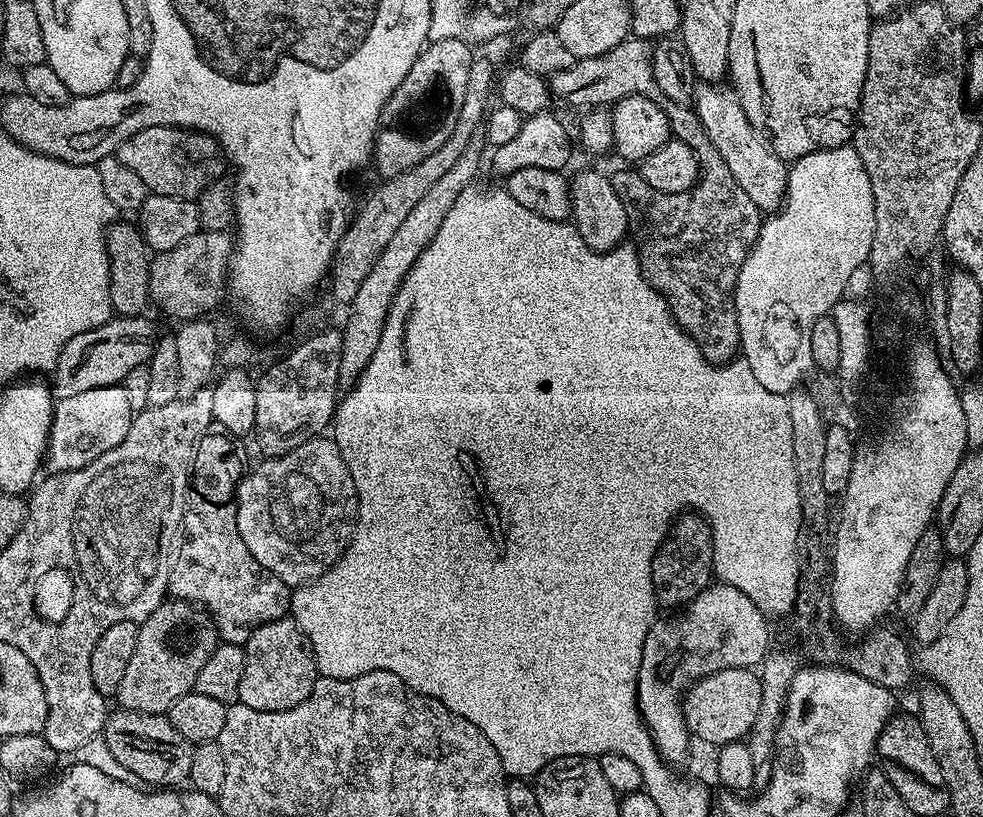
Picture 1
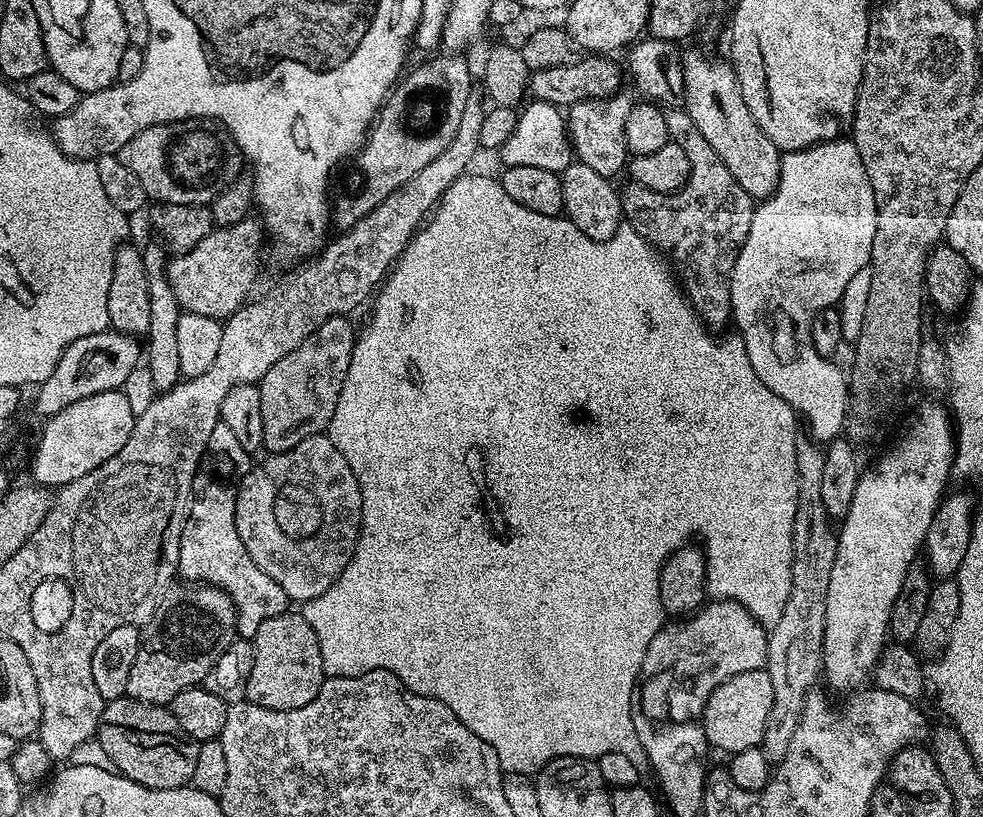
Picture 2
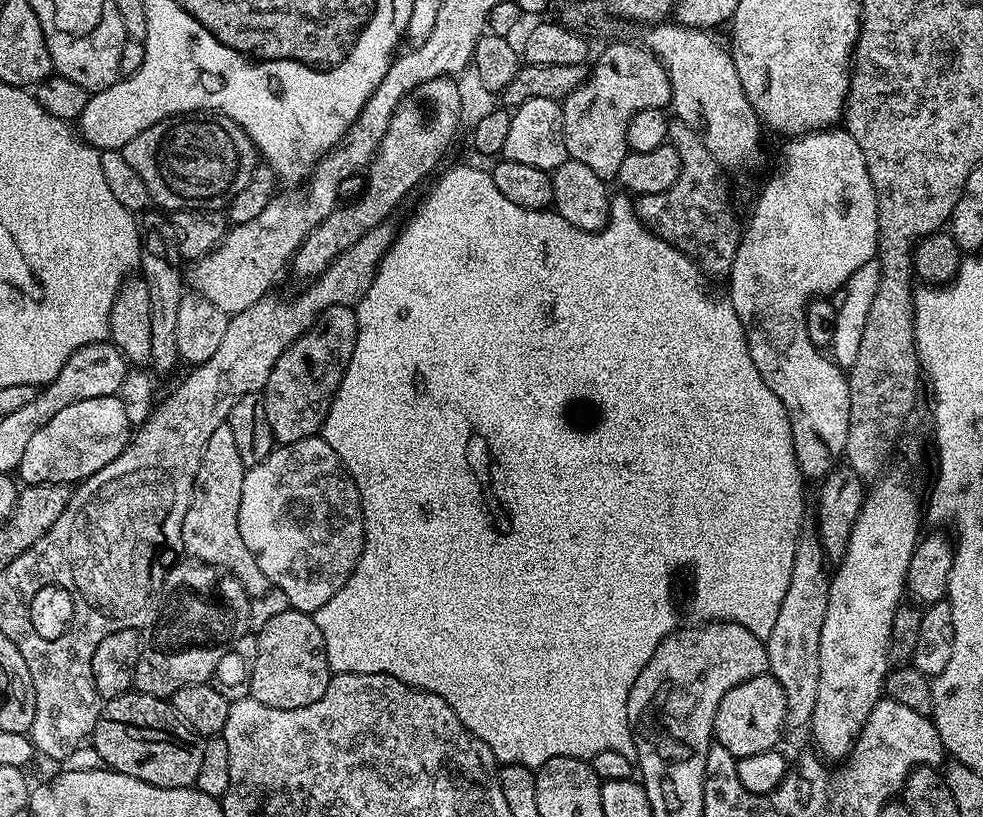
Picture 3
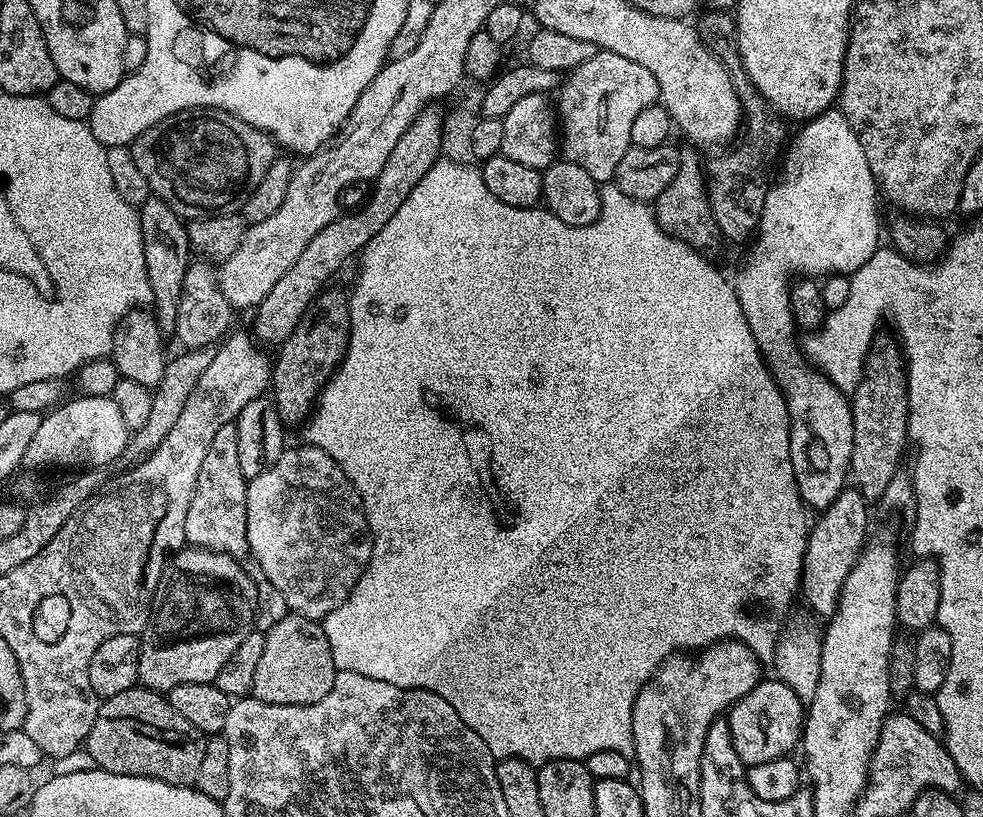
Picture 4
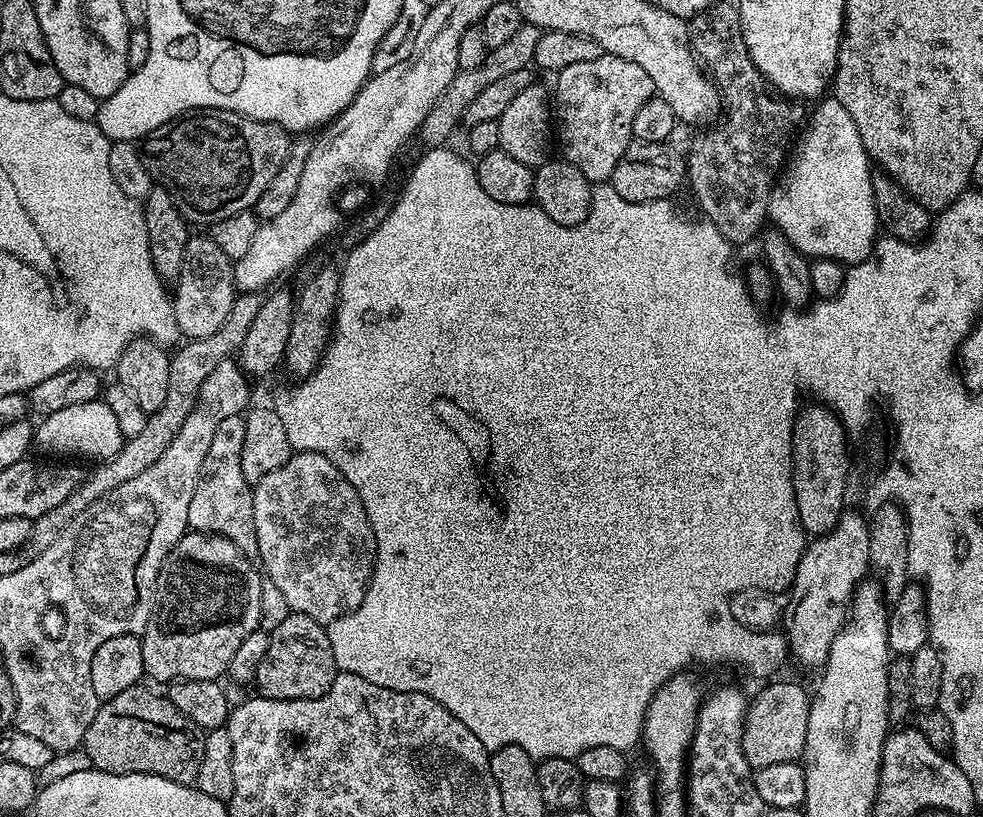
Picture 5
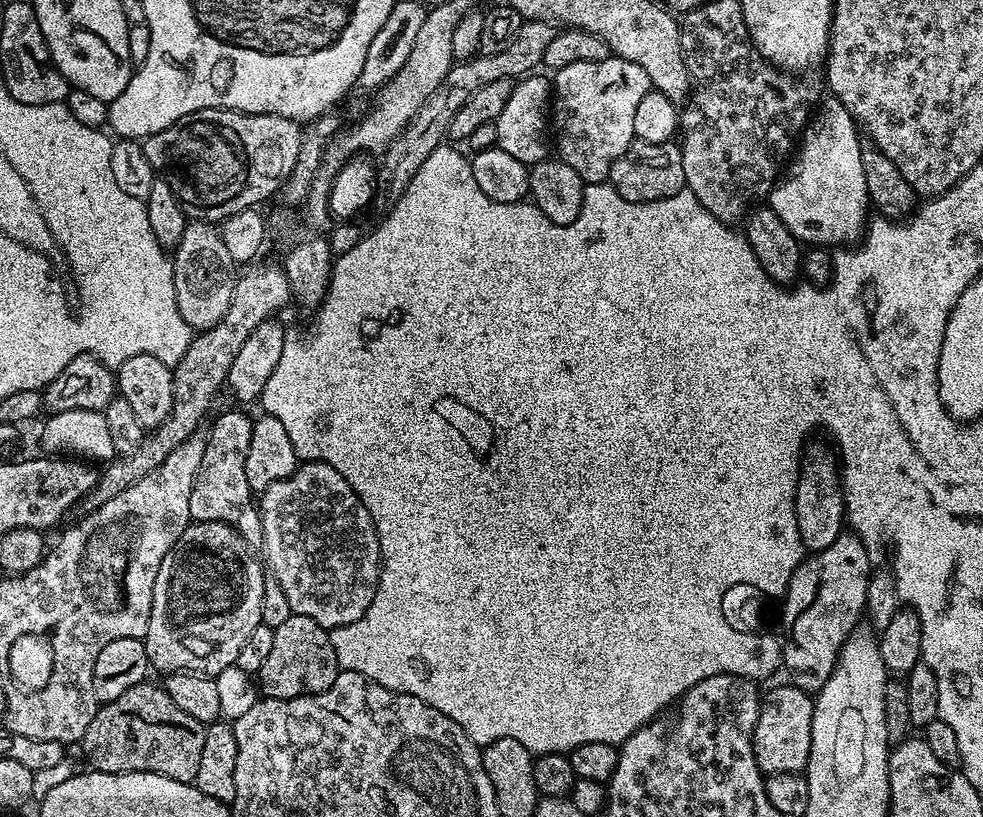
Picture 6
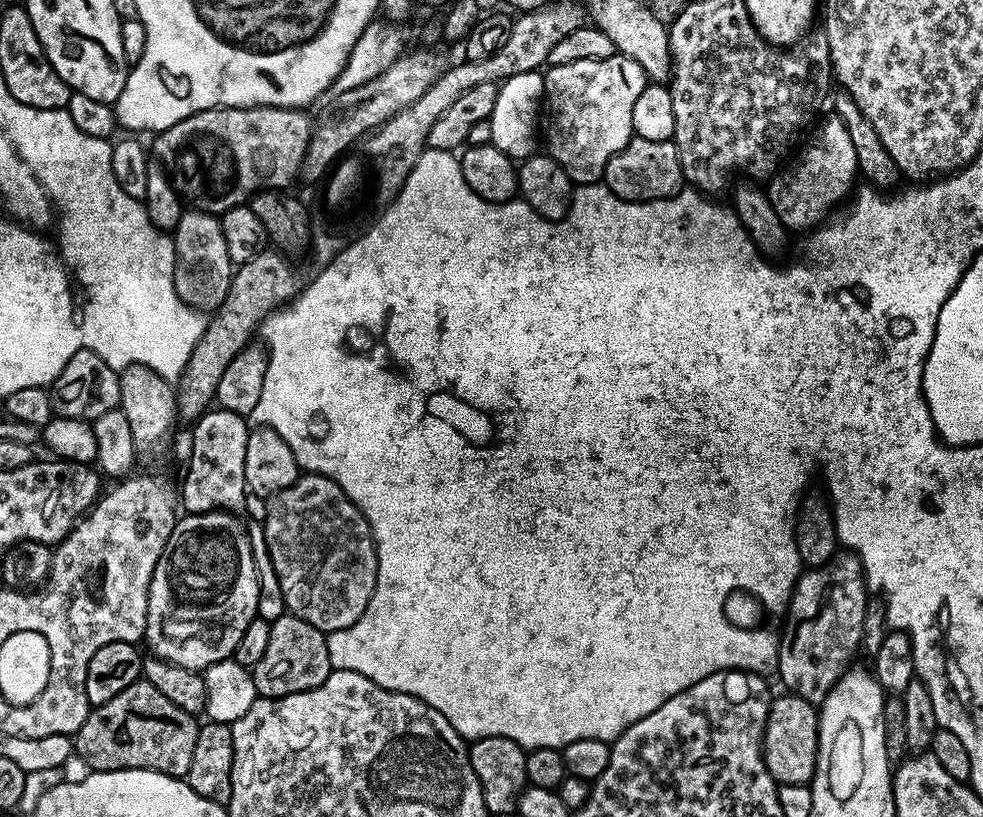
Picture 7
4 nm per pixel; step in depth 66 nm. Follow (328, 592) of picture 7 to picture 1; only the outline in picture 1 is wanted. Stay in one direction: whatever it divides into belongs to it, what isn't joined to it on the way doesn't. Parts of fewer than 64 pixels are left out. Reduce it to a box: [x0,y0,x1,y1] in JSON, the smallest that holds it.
[236,435,360,590]

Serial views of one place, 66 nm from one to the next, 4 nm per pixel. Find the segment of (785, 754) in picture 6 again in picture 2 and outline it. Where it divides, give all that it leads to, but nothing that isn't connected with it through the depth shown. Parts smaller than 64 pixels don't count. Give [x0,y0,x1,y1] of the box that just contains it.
[702,668,774,754]

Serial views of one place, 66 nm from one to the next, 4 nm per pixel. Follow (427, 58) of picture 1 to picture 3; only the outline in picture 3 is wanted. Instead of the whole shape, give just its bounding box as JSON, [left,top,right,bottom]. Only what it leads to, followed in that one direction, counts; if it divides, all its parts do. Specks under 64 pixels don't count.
[290,76,464,282]

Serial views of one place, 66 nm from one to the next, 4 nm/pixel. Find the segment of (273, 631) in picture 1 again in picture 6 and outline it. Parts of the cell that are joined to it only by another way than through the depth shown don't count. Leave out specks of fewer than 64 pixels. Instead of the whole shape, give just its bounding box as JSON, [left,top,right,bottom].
[258,615,338,700]

